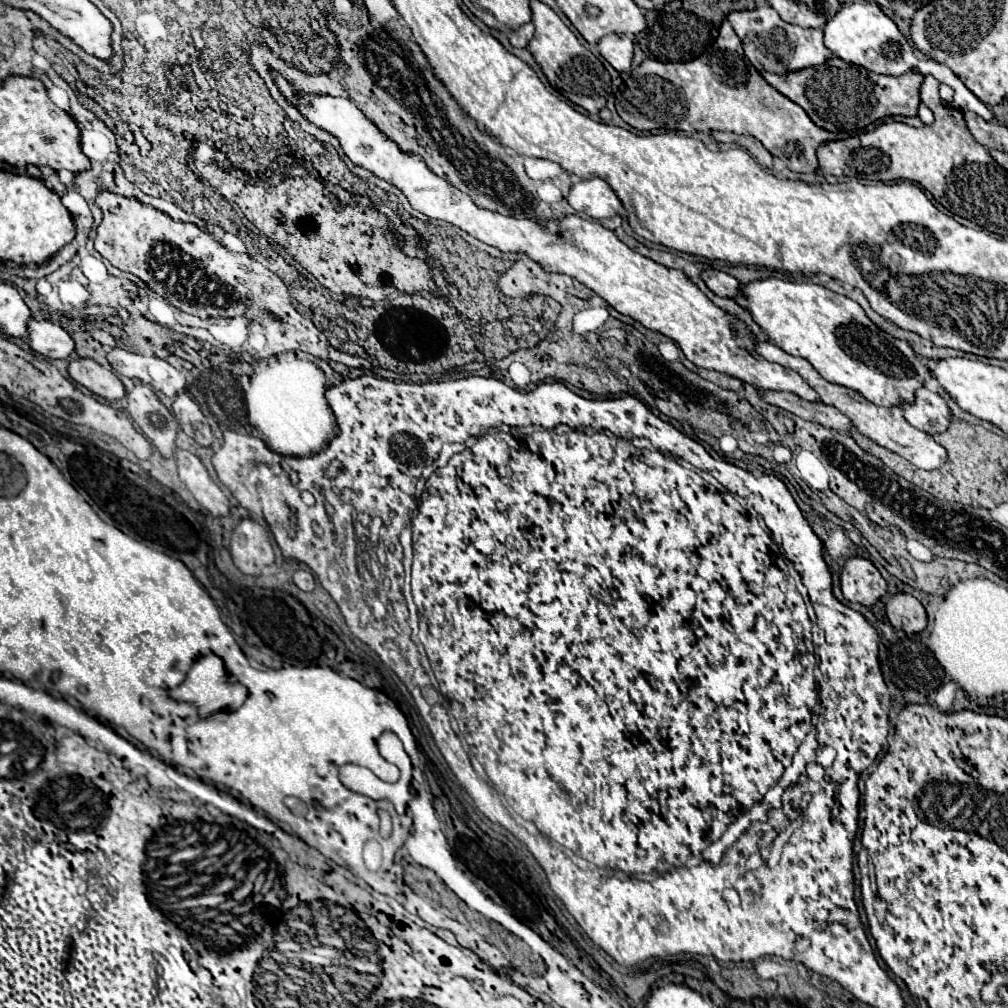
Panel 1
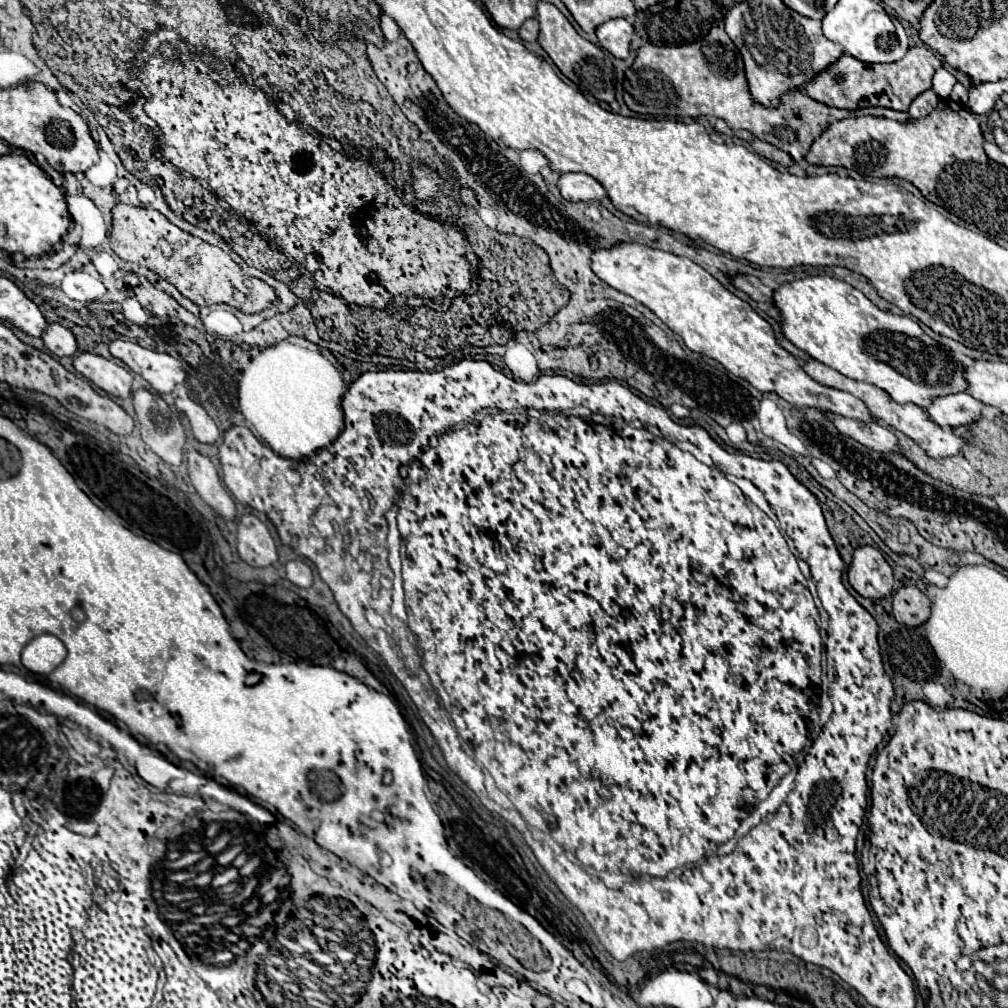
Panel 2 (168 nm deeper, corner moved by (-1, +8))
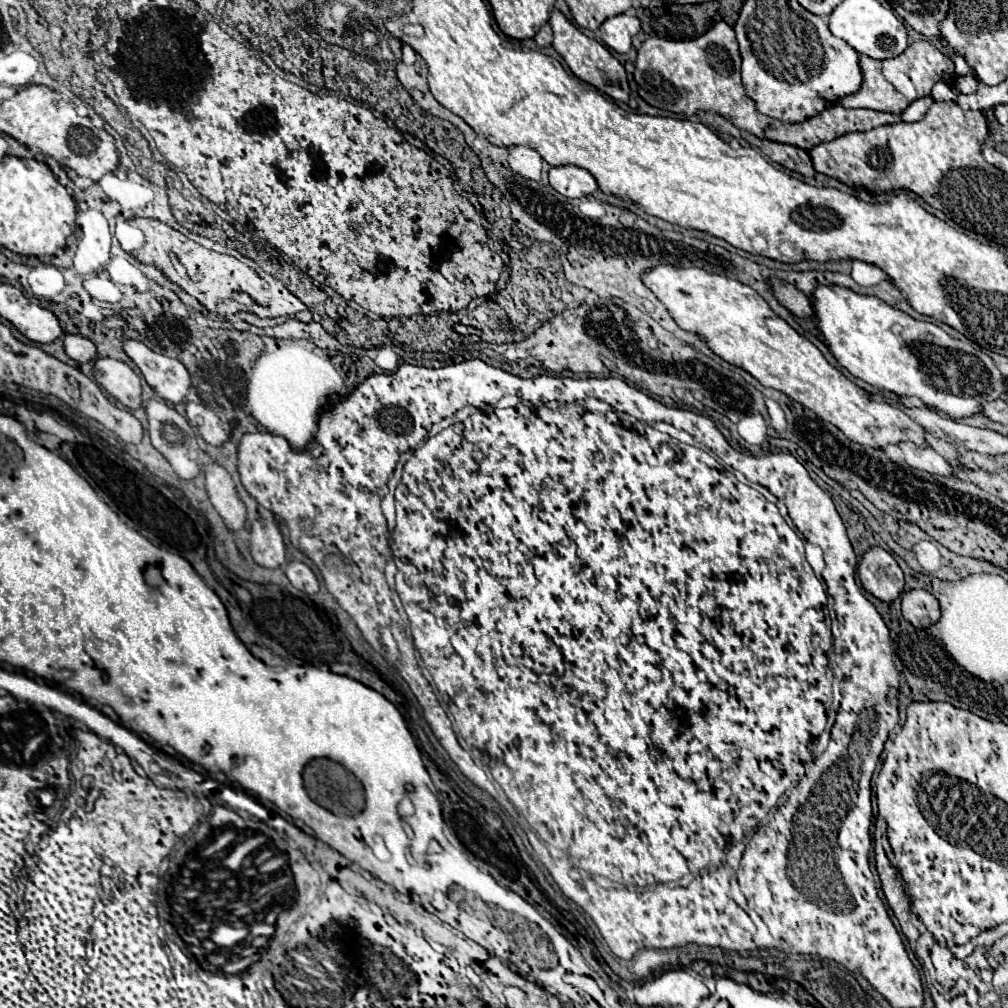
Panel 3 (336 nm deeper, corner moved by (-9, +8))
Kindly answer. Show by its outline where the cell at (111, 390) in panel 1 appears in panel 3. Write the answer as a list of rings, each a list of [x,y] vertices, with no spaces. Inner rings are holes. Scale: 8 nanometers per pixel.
[[[98,358],[94,362],[94,380],[128,408],[138,408],[142,404],[140,376],[122,360]]]

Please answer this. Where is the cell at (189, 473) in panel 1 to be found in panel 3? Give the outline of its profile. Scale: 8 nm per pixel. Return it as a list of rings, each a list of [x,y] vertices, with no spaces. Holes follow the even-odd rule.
[[[210,462],[204,466],[204,476],[206,476],[206,492],[210,496],[210,502],[218,510],[218,514],[224,518],[226,526],[230,530],[244,528],[246,506],[238,498],[230,474],[220,464]]]

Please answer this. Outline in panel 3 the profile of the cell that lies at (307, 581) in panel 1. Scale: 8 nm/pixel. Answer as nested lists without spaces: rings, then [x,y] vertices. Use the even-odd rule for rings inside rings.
[[[298,560],[290,562],[286,566],[286,576],[298,590],[302,590],[306,594],[316,594],[320,590],[320,582],[318,582],[316,574],[304,562],[298,562]]]

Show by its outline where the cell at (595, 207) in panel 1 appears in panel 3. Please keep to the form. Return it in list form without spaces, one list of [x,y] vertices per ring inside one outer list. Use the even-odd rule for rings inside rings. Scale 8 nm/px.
[[[560,166],[550,170],[550,186],[566,198],[584,198],[598,190],[596,178],[576,166]]]

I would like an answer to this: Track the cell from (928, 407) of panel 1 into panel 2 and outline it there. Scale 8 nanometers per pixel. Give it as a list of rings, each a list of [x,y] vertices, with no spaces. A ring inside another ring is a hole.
[[[966,392],[960,394],[950,394],[936,398],[926,412],[938,426],[960,426],[960,424],[970,424],[974,420],[982,418],[982,410],[986,404],[980,400],[972,398]]]

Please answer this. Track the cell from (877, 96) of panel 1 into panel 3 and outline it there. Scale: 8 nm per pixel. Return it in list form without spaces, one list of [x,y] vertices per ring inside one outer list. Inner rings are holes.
[[[928,40],[910,44],[900,56],[892,60],[872,60],[868,56],[860,56],[860,70],[862,70],[860,90],[840,98],[836,104],[844,108],[872,108],[890,114],[902,114],[914,100],[928,96],[936,82],[944,80],[952,84],[956,78],[954,62]]]

